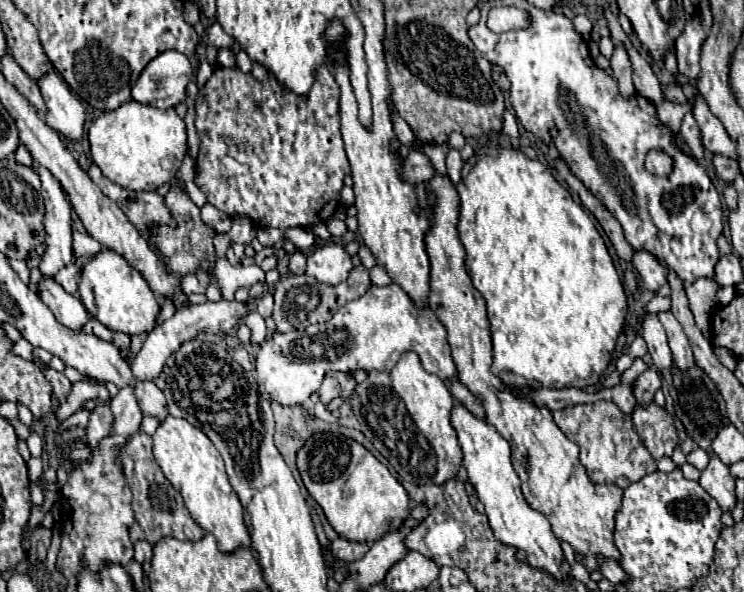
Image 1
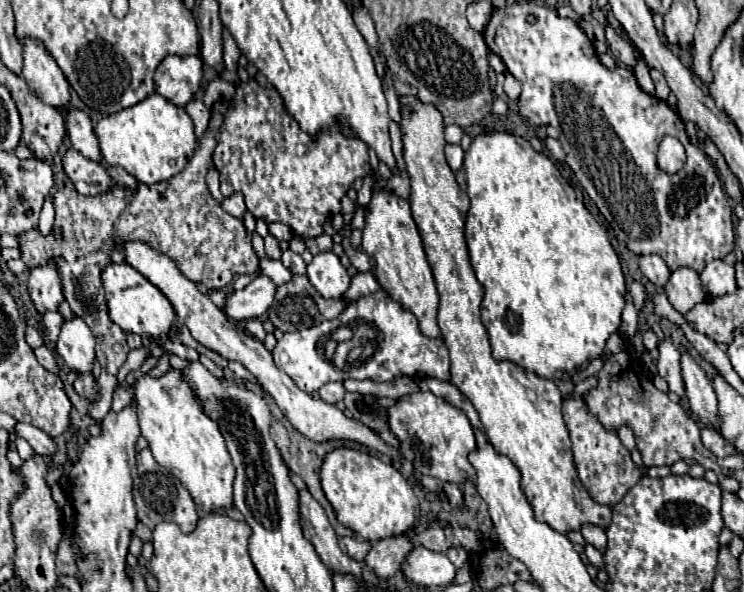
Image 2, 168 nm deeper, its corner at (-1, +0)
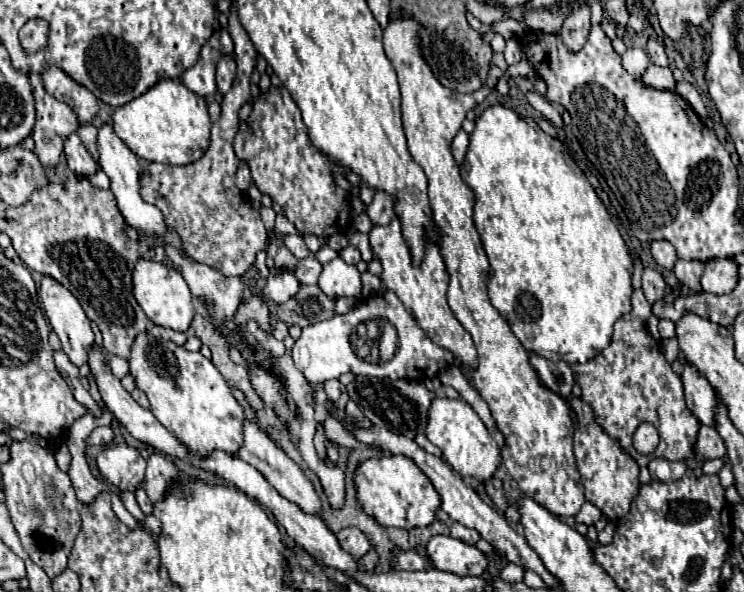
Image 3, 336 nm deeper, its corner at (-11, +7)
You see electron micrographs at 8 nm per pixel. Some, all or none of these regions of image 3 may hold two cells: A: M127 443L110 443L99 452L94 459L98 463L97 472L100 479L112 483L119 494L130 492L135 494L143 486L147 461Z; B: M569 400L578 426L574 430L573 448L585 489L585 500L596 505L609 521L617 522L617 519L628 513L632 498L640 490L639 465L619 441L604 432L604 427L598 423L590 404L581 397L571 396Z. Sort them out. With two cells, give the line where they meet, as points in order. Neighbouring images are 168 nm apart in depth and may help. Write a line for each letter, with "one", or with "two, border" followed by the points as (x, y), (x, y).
A: one
B: one

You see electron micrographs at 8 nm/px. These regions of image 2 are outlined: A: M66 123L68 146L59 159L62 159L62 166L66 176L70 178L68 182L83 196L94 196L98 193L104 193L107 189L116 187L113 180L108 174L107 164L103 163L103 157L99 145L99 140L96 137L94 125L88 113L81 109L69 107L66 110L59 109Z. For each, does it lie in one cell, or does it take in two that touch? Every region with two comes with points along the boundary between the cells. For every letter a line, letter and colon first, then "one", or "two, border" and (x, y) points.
A: two, border (68, 145), (77, 149), (87, 158), (102, 163)

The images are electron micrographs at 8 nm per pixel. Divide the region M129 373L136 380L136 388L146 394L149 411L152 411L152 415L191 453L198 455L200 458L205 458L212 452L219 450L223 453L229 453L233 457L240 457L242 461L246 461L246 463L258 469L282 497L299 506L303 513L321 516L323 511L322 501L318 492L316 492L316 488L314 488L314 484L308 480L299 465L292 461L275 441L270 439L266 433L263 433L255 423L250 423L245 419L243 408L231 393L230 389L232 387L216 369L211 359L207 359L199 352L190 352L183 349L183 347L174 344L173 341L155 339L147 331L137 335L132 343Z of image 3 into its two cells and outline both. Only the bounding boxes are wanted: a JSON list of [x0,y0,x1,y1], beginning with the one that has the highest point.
[[129,331,247,458],[237,420,323,516]]

